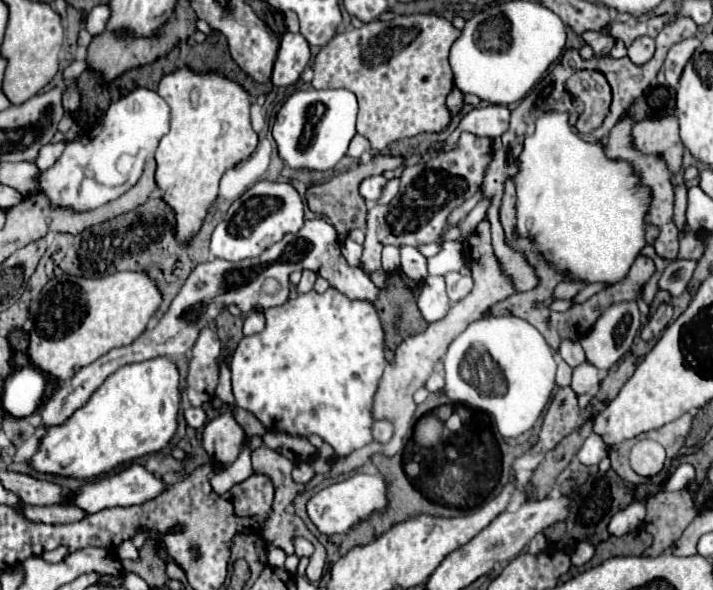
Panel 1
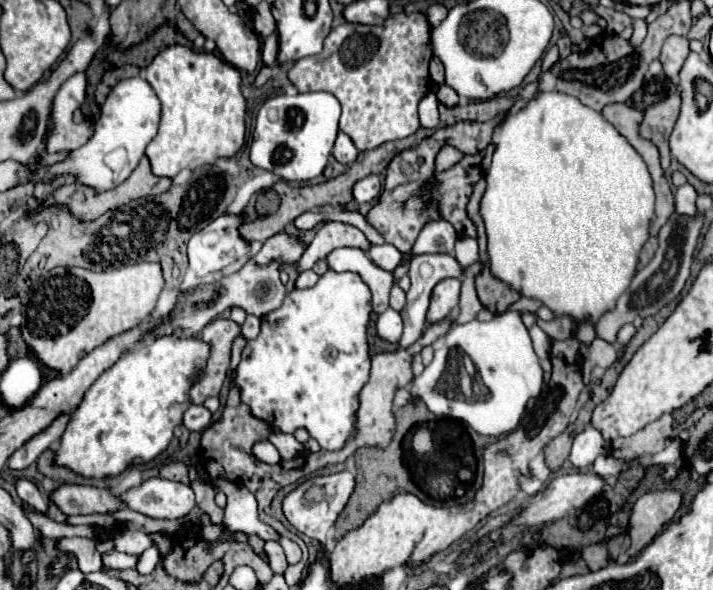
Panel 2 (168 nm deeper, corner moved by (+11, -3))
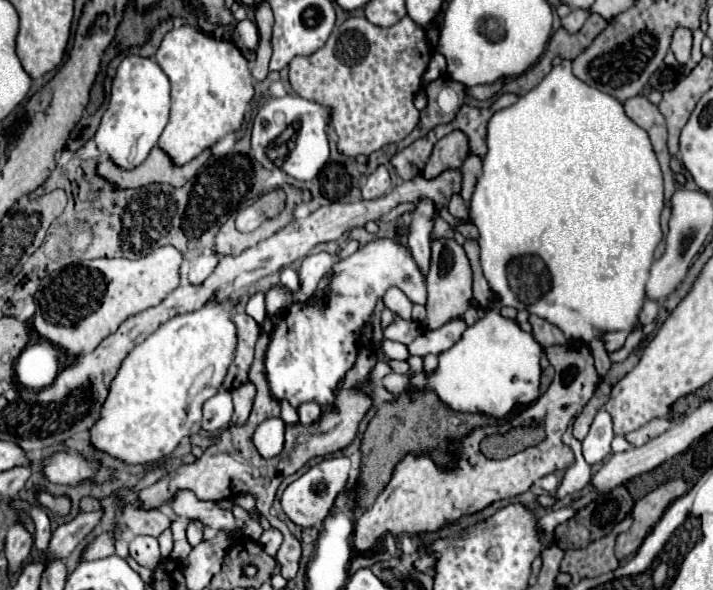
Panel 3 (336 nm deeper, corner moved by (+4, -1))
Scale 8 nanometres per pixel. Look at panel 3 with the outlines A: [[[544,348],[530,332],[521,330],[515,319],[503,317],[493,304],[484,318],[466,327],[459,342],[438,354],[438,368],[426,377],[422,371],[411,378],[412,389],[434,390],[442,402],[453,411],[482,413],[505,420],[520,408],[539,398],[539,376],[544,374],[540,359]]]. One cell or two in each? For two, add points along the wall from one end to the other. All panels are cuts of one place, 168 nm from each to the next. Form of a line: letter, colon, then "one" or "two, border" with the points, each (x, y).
A: one

